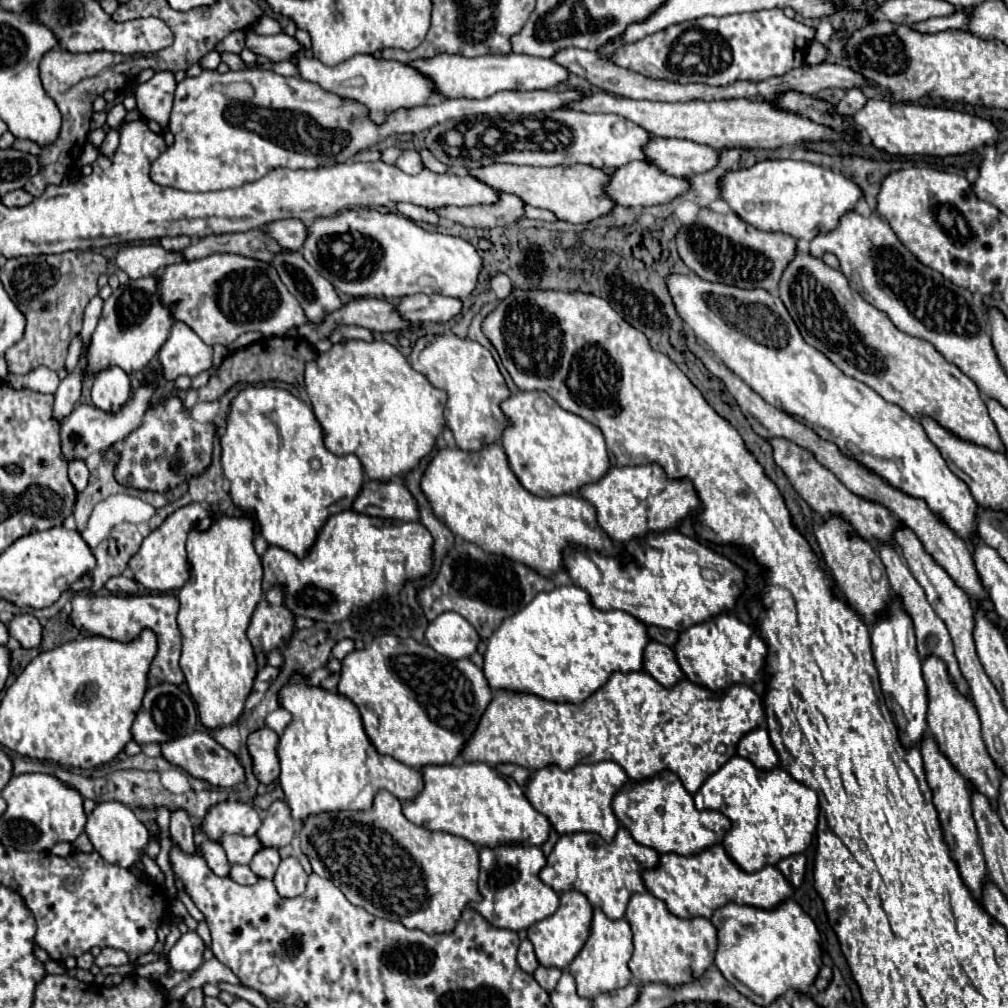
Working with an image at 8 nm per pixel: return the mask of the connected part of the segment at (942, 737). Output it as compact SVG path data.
M929 655L923 661L923 679L927 685L927 699L929 699L929 709L927 709L927 723L931 735L937 739L939 749L951 759L951 763L959 769L959 773L973 783L981 793L985 793L993 807L997 807L997 795L999 795L999 775L997 765L993 765L993 759L989 757L985 749L985 741L981 741L981 721L977 717L977 709L971 703L967 695L963 695L955 683L951 681L945 663Z

